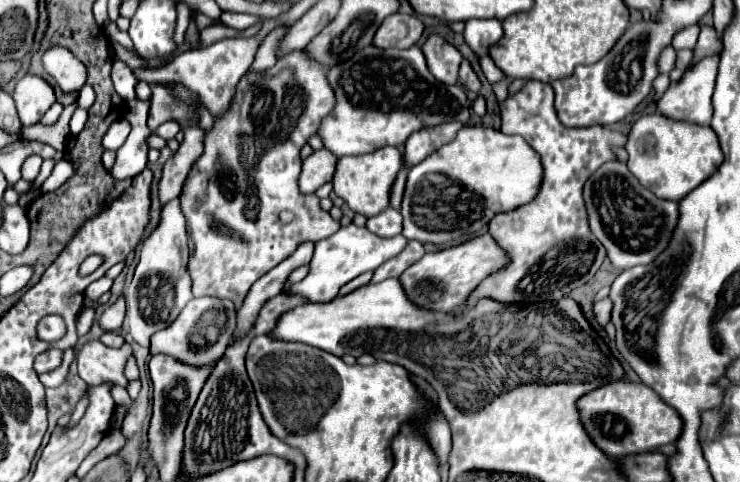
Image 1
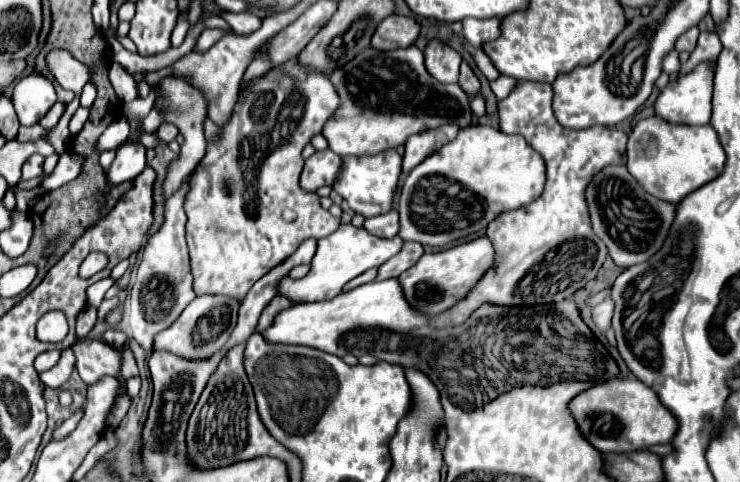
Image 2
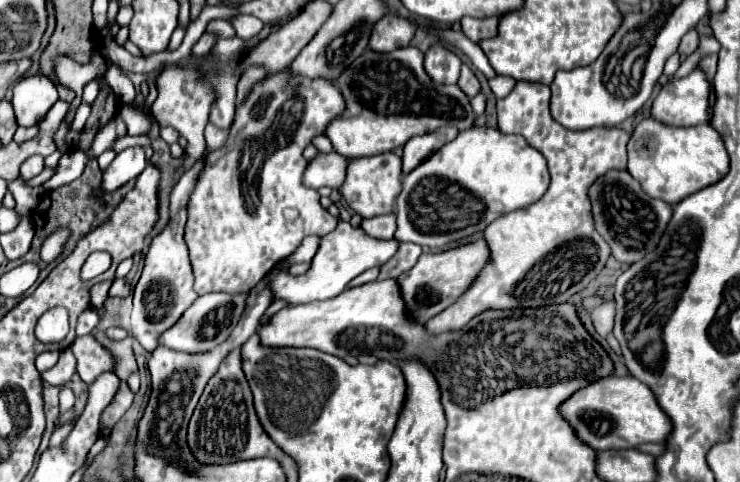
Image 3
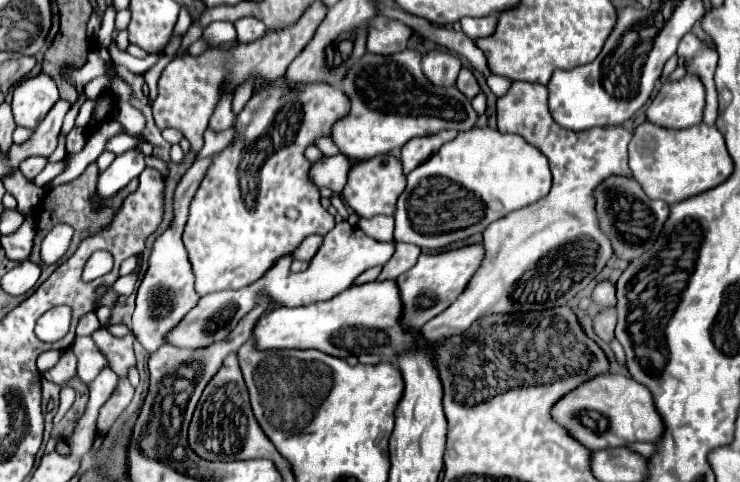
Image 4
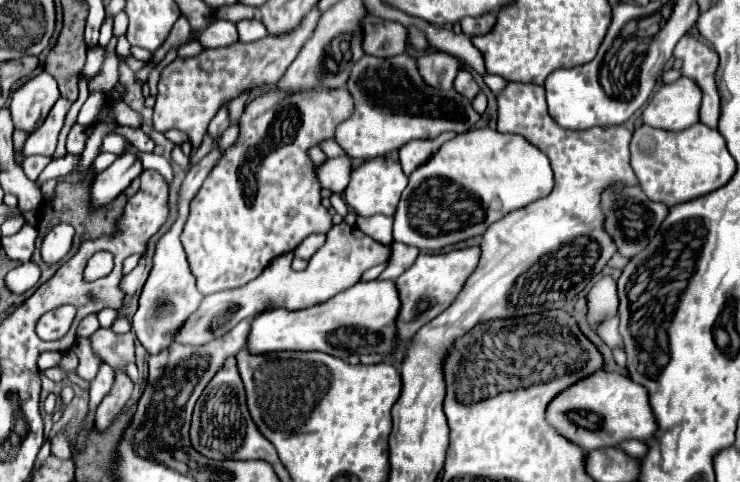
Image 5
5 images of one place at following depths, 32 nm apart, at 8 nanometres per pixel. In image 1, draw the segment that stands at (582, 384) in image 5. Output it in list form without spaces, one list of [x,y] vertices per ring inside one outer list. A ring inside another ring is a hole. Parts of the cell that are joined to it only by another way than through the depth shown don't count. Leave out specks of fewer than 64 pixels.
[[[628,380],[612,382],[586,394],[578,400],[578,410],[590,438],[600,444],[606,454],[620,458],[652,452],[664,444],[672,444],[680,438],[680,430],[684,428],[680,414],[672,406],[664,404],[652,388]]]

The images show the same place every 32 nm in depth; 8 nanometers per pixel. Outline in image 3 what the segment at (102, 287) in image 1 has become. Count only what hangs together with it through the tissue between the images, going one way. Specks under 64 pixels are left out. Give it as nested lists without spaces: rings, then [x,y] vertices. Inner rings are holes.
[[[98,282],[98,284],[94,284],[94,286],[90,288],[90,304],[92,304],[96,310],[98,310],[98,308],[102,306],[102,302],[106,300],[110,286],[112,286],[112,282]]]

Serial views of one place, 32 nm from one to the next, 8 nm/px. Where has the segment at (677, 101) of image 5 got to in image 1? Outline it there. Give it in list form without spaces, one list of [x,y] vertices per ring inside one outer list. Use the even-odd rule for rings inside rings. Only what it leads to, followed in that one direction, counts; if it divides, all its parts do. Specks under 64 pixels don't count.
[[[720,52],[702,58],[688,68],[684,76],[662,94],[658,108],[664,116],[680,120],[692,120],[696,124],[710,124],[712,120],[712,90],[718,72]]]

